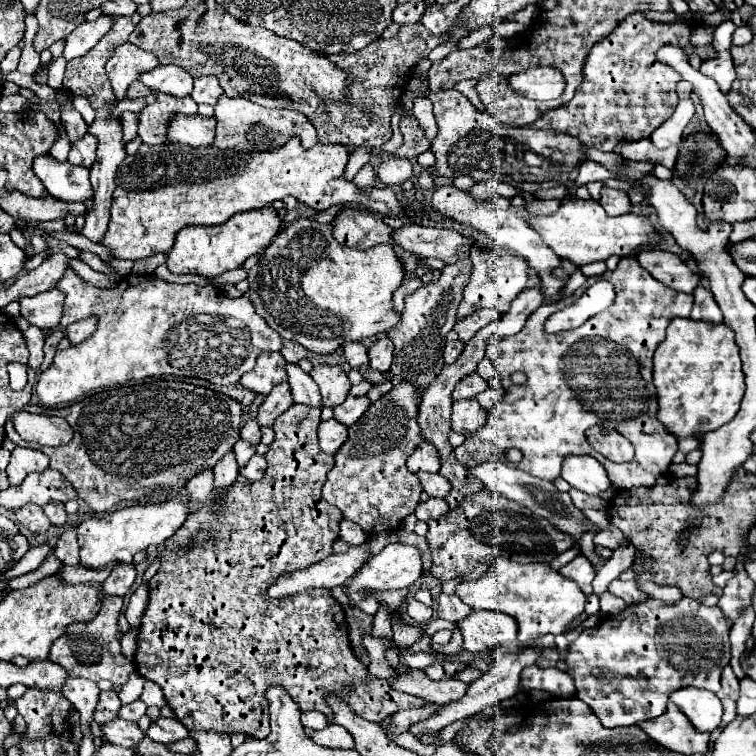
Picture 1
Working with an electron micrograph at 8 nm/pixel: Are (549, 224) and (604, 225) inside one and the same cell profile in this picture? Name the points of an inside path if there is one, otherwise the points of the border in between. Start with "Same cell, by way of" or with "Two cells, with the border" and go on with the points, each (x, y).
Same cell, by way of (577, 228)

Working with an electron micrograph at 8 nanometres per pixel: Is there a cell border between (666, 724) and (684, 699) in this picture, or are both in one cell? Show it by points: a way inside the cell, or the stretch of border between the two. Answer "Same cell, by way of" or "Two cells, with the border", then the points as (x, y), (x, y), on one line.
Two cells, with the border (669, 701), (679, 707), (681, 713), (685, 714), (685, 717), (689, 719), (697, 731), (710, 733)

